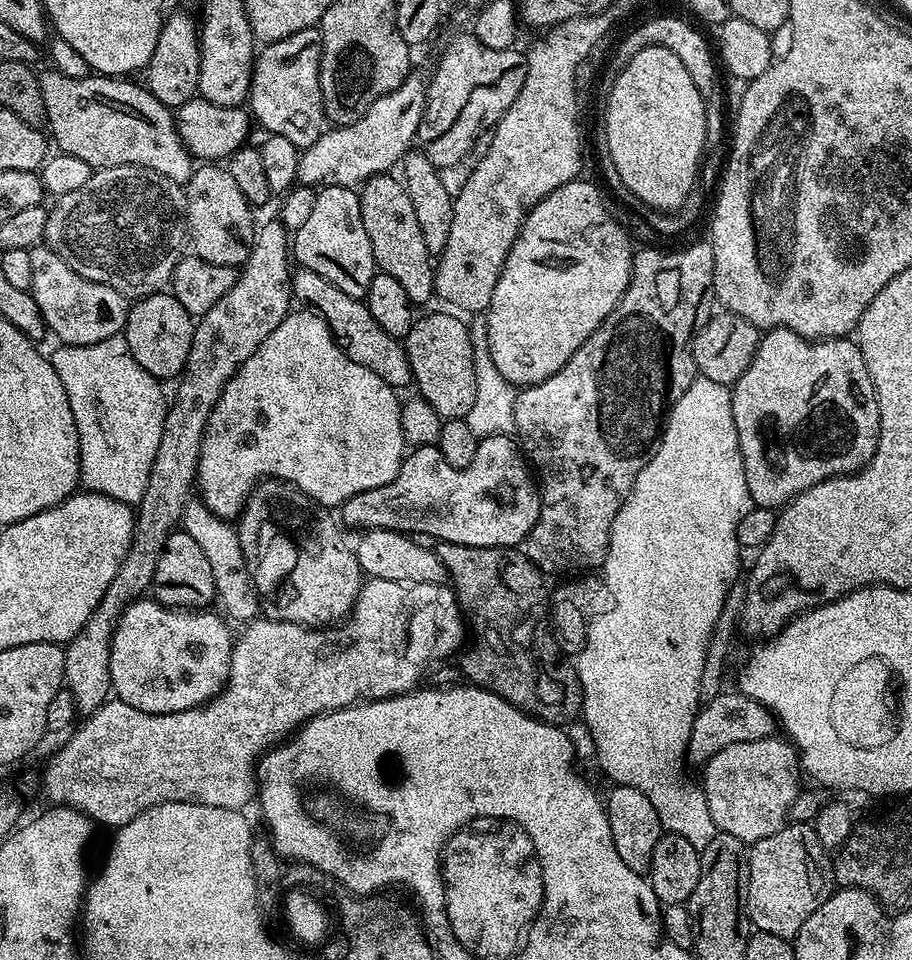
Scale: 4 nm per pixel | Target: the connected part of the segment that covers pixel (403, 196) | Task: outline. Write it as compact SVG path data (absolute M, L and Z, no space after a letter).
M392 174L372 176L359 189L362 226L366 226L377 269L395 278L402 285L402 290L406 290L413 305L420 306L428 299L433 299L436 290L434 256L428 252L425 239L422 238L410 194L405 185L394 177Z

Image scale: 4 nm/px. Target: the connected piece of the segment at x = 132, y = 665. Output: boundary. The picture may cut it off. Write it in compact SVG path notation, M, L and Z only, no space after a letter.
M154 598L135 600L121 614L116 623L116 632L112 635L110 678L113 693L131 708L154 714L181 712L207 704L228 682L234 643L234 632L228 626L229 621L223 615L215 616L212 610L166 608Z

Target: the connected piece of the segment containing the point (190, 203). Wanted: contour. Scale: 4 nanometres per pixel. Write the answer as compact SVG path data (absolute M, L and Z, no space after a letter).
M204 162L193 167L183 190L191 251L214 266L239 269L248 260L257 225L252 224L253 205L249 204L242 190L238 190L227 167L216 162Z

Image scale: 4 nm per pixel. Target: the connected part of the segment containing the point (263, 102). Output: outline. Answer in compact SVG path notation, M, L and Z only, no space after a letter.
M319 27L298 30L298 34L290 34L272 44L264 44L259 49L252 65L252 81L248 91L246 107L255 123L265 129L265 133L287 138L301 150L314 146L318 138L326 130L326 117L322 106L322 90L320 89L320 59L322 58L322 34Z

